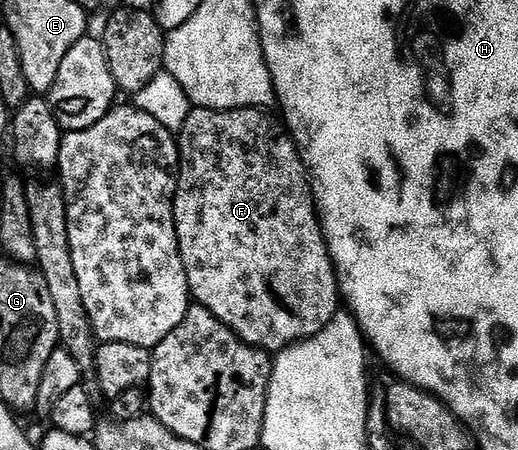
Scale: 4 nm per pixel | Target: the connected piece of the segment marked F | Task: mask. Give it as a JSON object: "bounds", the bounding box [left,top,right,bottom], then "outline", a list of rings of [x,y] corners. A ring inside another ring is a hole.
{"bounds":[172,107,342,353],"outline":[[[243,107],[237,111],[189,110],[188,120],[178,132],[178,174],[176,193],[172,201],[176,240],[180,250],[180,260],[184,266],[184,276],[188,282],[189,296],[199,306],[205,307],[222,326],[234,332],[241,343],[267,353],[279,353],[285,347],[291,347],[293,343],[300,343],[303,339],[314,337],[335,317],[342,303],[340,288],[336,285],[336,271],[332,268],[328,243],[320,227],[304,164],[300,161],[300,154],[296,152],[292,136],[286,133],[285,128],[277,120],[276,123],[268,113],[254,107]]]}

